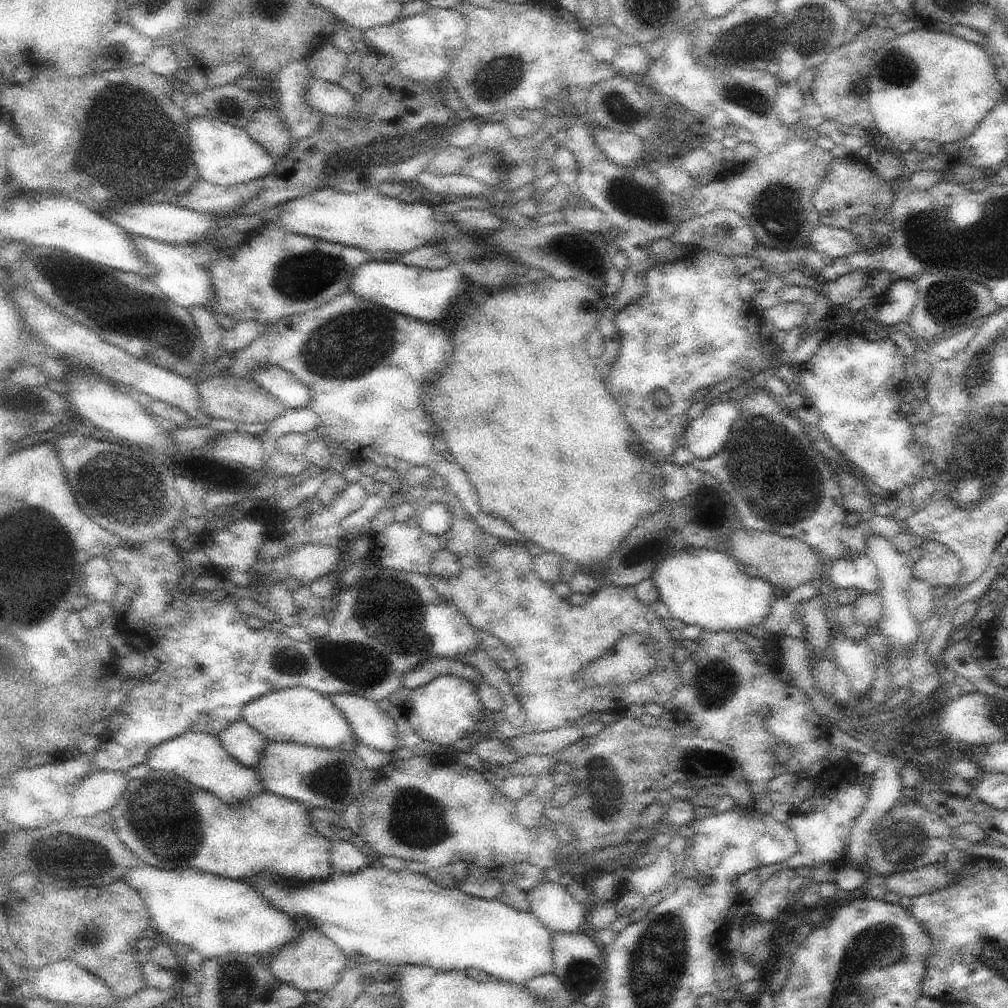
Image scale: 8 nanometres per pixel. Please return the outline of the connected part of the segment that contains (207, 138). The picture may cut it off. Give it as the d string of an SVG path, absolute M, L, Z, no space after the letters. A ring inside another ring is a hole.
M209 114L188 118L190 150L200 178L217 185L232 186L263 179L273 171L276 159L246 129L212 118Z

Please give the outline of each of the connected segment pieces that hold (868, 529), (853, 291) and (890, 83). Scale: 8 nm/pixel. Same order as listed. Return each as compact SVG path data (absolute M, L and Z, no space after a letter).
M743 382L728 394L728 399L737 403L741 411L732 423L726 446L723 446L712 458L693 457L691 462L698 470L718 478L722 488L732 496L734 500L732 504L744 527L757 531L777 532L783 537L804 541L822 554L827 566L831 566L837 558L865 552L866 537L873 532L889 538L901 553L909 553L914 547L922 548L923 538L907 533L904 520L876 515L872 523L858 522L854 527L846 526L844 518L848 512L844 508L839 480L825 456L819 450L814 450L810 440L802 432L802 422L790 409L781 408L778 402L773 400L774 395L765 386L749 389L747 384L748 382Z
M852 271L835 281L826 283L824 293L829 298L830 306L838 309L858 298L870 279L862 271Z
M926 24L921 28L907 32L906 34L894 37L888 44L885 44L873 58L870 72L868 75L868 102L869 109L872 113L875 127L894 142L906 141L910 144L919 143L921 140L934 141L940 146L948 144L948 142L956 142L966 140L979 127L979 124L988 116L988 113L994 108L1002 99L1004 99L1004 87L1000 77L997 75L997 68L993 58L980 45L967 41L964 37L955 35L952 32L935 32L929 31Z

